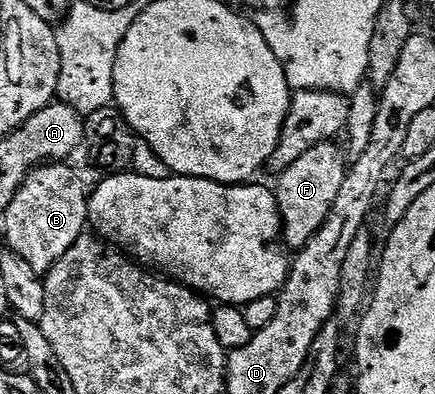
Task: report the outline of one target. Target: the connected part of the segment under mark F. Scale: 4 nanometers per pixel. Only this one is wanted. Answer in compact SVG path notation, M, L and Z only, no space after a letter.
M327 142L314 146L277 177L278 210L284 225L284 240L291 249L294 247L294 250L301 250L305 247L324 226L333 203L336 202L348 169L348 160L346 162L342 157L342 152L336 144Z

